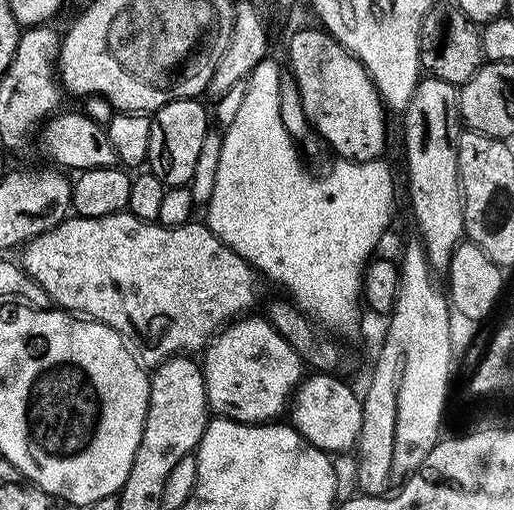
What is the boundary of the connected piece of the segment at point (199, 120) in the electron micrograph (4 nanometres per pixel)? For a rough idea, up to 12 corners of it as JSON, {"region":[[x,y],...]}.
{"region":[[201,100],[153,110],[146,165],[189,186],[208,128]]}

